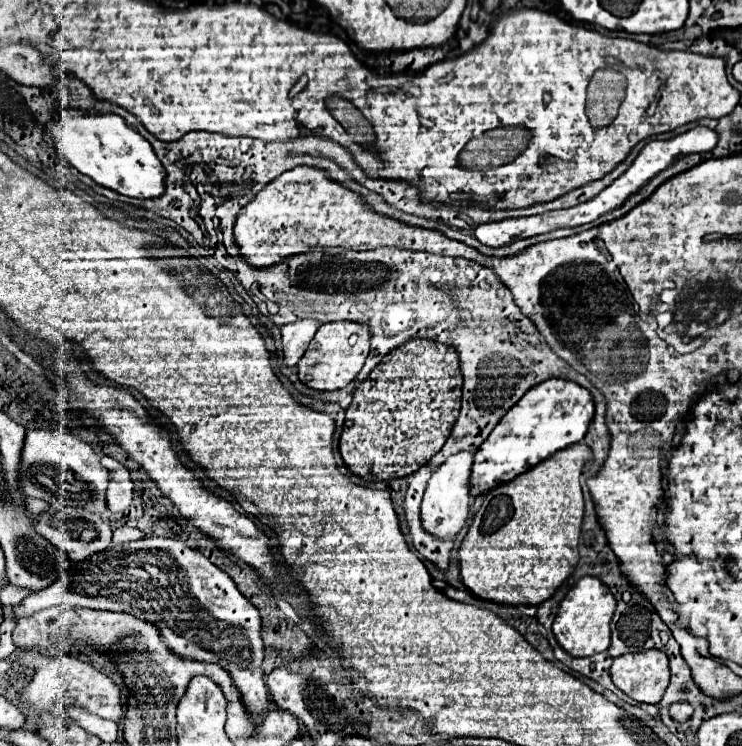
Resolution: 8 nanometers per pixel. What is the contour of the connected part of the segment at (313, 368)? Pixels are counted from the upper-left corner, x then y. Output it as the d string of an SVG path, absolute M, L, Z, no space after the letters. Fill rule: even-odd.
M338 321L322 325L314 339L310 341L304 357L298 361L298 379L316 391L336 391L344 389L360 373L368 351L370 351L370 331L366 325L354 325L352 321Z

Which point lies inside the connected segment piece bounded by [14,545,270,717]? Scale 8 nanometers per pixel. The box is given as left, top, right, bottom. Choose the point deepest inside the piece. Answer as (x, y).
(196, 606)

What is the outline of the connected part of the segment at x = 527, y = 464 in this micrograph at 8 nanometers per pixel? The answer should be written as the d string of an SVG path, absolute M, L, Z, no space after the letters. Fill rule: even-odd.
M550 379L536 385L518 405L514 405L494 427L488 439L474 453L470 473L470 495L478 497L486 491L512 481L516 475L538 465L552 453L584 439L594 417L594 401L590 393L566 379Z

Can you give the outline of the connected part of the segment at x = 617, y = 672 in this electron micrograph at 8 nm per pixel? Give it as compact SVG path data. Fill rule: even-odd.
M656 649L646 653L626 653L614 659L610 677L620 691L638 703L658 705L670 681L668 657Z

